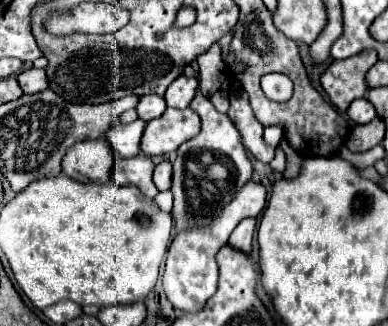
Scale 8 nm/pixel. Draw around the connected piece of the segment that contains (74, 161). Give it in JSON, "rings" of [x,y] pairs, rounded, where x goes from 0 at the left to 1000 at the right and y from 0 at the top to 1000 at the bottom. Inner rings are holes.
{"rings":[[[273,423],[196,436],[165,479],[160,528],[180,546],[222,546],[227,558],[278,558],[289,540],[294,485]]]}

